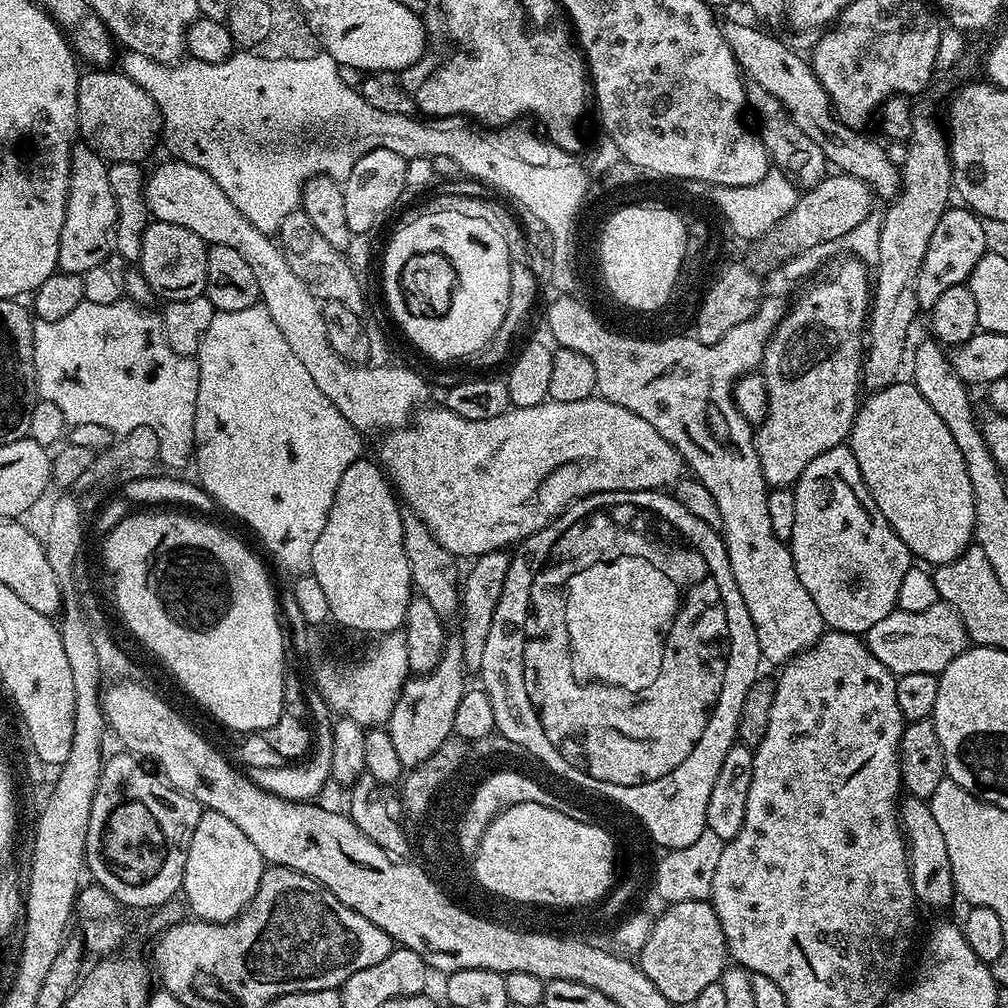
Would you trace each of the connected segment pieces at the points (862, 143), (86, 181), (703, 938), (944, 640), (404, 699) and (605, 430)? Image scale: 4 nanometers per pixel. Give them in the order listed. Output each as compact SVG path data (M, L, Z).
M726 19L722 24L726 46L730 46L741 73L746 74L751 83L778 98L781 106L788 111L794 126L798 126L798 130L802 130L802 134L806 134L810 142L820 147L829 165L837 173L866 182L879 199L881 196L884 202L891 201L900 191L900 170L887 156L885 145L863 136L865 133L859 128L845 128L840 123L822 82L818 82L811 63L805 57L803 60L794 49L787 48L778 37L763 32L768 30L752 24Z
M80 142L73 147L70 162L70 182L68 183L68 201L66 202L66 222L62 222L62 238L58 246L58 268L62 272L83 274L94 266L104 264L104 251L109 251L110 241L116 227L116 199L110 190L108 164L87 144Z
M678 900L667 905L660 917L655 917L646 944L638 953L642 974L658 986L665 998L678 1006L691 1005L705 986L717 983L729 963L722 922L714 914L708 900Z
M943 602L922 610L922 614L910 614L899 610L886 614L882 622L870 626L866 633L870 654L882 662L896 676L906 674L930 674L936 676L954 662L969 647L968 632L958 613Z
M453 638L445 643L444 653L435 670L427 672L425 676L413 675L404 683L404 689L400 691L400 697L390 714L386 730L394 742L394 751L398 753L398 762L402 762L405 770L414 769L422 762L426 762L426 758L430 758L434 754L434 750L438 750L438 746L445 744L453 735L454 710L458 710L458 702L462 702L462 694L466 691L464 674L466 674L466 667L463 646L459 639Z
M599 395L586 398L582 402L554 402L547 399L543 404L529 408L509 407L507 412L498 414L498 418L486 418L485 420L462 418L451 412L447 406L428 407L421 407L404 427L391 429L381 439L385 440L380 444L378 463L394 485L399 499L405 505L408 503L412 507L409 508L411 515L417 516L430 530L430 534L434 534L434 538L438 538L438 542L442 542L442 546L446 546L446 550L450 550L450 554L457 558L463 558L463 556L477 558L488 552L507 549L509 547L507 544L519 545L520 541L526 539L527 536L534 535L538 530L542 530L551 520L561 516L570 505L587 496L652 494L657 490L667 489L664 488L667 484L668 487L675 485L676 481L681 479L686 472L682 454L678 454L678 450L674 446L670 446L670 442L666 442L666 438L662 438L662 434L658 434L658 430L654 430L654 426L650 426L650 422L646 422L646 418L638 418L638 414L630 414L630 410L603 399Z

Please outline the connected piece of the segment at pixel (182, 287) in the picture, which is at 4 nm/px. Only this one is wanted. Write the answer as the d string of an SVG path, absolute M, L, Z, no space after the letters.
M153 219L142 234L142 252L138 261L138 271L141 276L146 278L153 297L160 299L161 296L164 302L203 296L206 286L208 249L209 245L205 244L202 238L198 238L198 234L194 234L194 230L186 230L186 226L174 226L174 222Z

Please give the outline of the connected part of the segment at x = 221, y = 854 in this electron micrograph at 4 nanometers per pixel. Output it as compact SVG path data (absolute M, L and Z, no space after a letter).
M201 811L186 854L182 897L195 919L206 924L229 924L254 898L265 867L266 861L258 854L254 842L250 842L230 818L217 812Z

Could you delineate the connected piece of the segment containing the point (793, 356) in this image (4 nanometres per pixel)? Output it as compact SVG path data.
M859 259L844 260L825 280L817 282L813 288L808 288L796 301L791 301L790 307L785 311L780 324L772 332L768 345L764 348L762 371L764 373L764 389L768 391L768 411L764 414L764 420L755 429L756 449L758 450L758 462L762 462L762 474L766 482L772 488L787 488L795 485L796 479L818 458L818 454L826 454L834 446L845 443L852 435L852 424L856 421L856 409L862 393L862 349L866 344L866 321L870 311L870 272Z

